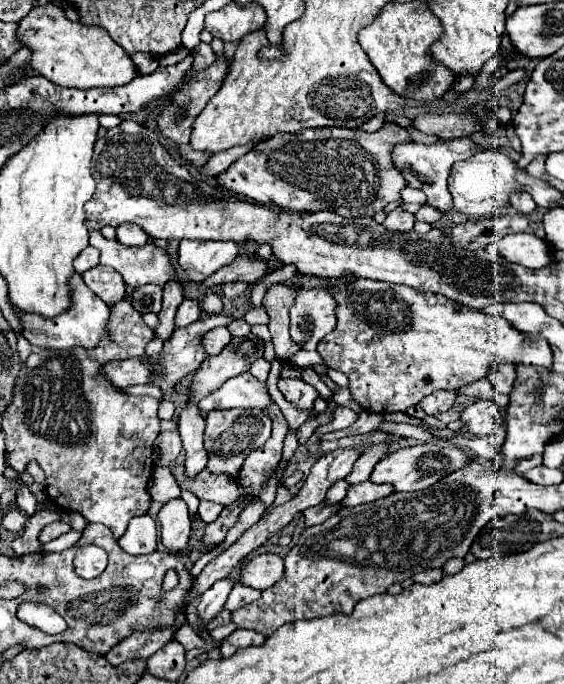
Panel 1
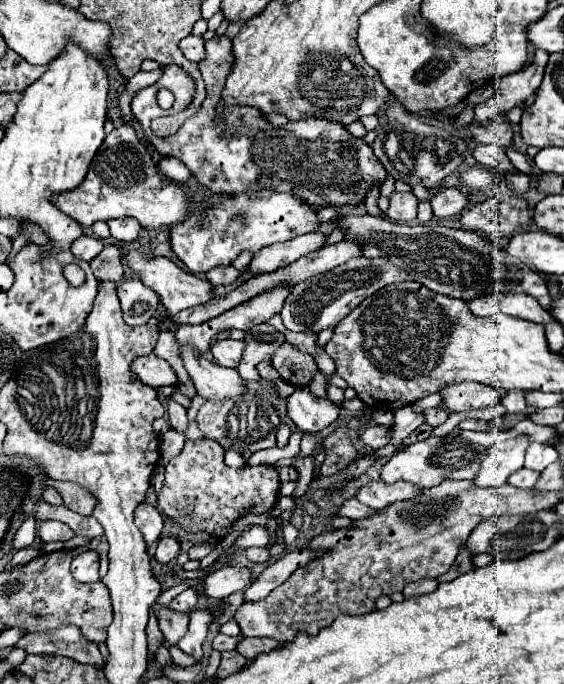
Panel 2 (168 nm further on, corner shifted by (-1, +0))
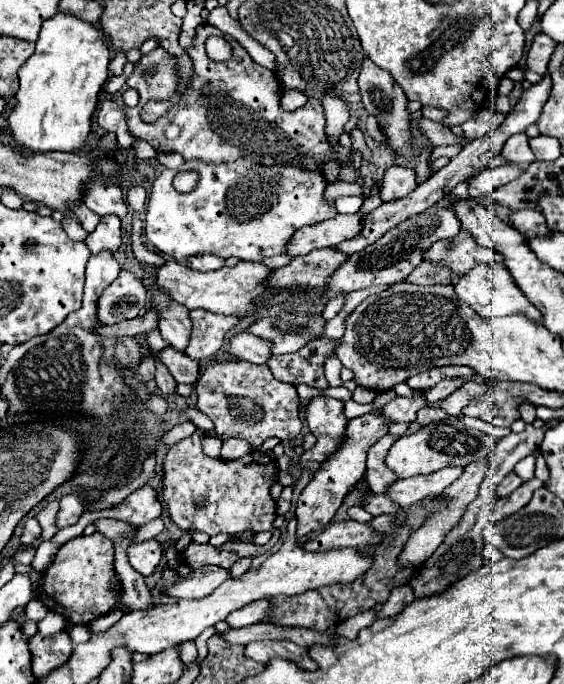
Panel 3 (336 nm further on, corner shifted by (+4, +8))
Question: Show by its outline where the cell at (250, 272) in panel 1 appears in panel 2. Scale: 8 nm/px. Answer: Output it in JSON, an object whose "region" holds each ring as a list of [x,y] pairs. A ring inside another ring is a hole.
{"region":[[[311,232],[311,234],[297,236],[293,240],[281,242],[281,244],[267,246],[253,256],[249,270],[255,274],[267,274],[267,272],[287,268],[291,262],[299,260],[301,256],[323,248],[325,240],[327,240],[327,236],[323,232]]]}

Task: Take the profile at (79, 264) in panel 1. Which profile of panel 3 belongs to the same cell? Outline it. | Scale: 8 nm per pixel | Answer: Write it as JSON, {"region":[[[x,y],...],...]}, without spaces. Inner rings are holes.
{"region":[[[66,216],[66,218],[62,220],[62,228],[64,228],[64,232],[68,234],[70,240],[80,240],[80,242],[84,242],[84,240],[88,238],[88,232],[80,226],[80,222],[76,222],[74,216]]]}

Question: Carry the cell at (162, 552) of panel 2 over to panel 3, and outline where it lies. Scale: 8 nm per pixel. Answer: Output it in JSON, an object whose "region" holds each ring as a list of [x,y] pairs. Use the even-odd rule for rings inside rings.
{"region":[[[148,540],[144,544],[128,546],[130,564],[144,576],[152,574],[158,568],[158,564],[162,560],[162,554],[164,554],[164,548],[158,540]]]}

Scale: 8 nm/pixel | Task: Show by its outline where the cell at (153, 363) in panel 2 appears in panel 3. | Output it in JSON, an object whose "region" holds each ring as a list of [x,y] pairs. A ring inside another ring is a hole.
{"region":[[[164,348],[156,354],[156,360],[160,360],[172,374],[176,382],[182,384],[194,384],[198,380],[198,362],[186,356],[184,352],[176,352],[176,348]]]}

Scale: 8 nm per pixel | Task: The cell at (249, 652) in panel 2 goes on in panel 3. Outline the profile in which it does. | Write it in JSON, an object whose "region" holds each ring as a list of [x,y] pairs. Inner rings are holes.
{"region":[[[260,640],[260,642],[250,642],[244,646],[246,658],[252,658],[256,662],[266,664],[270,658],[288,658],[298,662],[302,668],[316,668],[312,660],[308,660],[308,648],[302,648],[290,640]]]}

